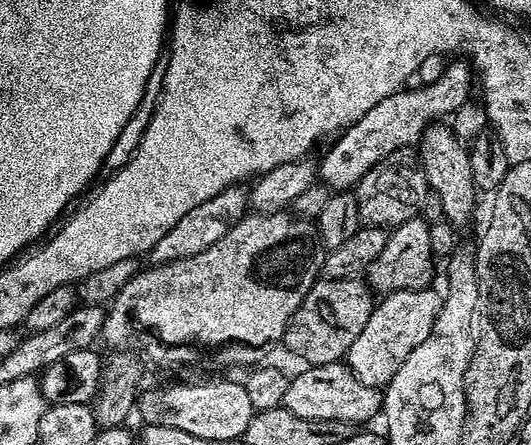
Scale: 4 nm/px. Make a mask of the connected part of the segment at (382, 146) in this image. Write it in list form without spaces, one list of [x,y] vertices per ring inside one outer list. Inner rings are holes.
[[[467,60],[452,61],[437,80],[422,88],[403,88],[392,96],[380,100],[379,104],[346,127],[318,164],[319,179],[334,192],[346,192],[357,187],[358,182],[375,164],[400,149],[417,145],[427,127],[436,121],[451,117],[462,104],[471,99],[470,88],[474,86],[474,72]]]

